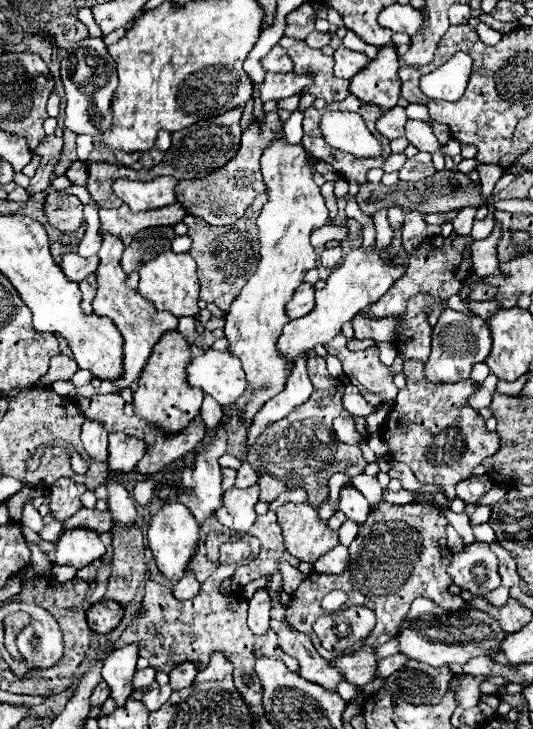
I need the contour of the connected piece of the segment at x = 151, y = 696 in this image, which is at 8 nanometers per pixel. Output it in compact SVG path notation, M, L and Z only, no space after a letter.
M163 685L163 687L151 689L151 691L143 697L143 705L145 705L149 711L157 711L157 709L161 709L161 705L165 705L165 701L169 701L171 693L173 693L171 685Z

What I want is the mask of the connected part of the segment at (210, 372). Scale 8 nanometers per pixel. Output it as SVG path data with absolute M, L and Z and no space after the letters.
M205 351L193 357L189 365L189 383L201 387L219 405L233 405L237 397L243 395L247 383L241 369L241 361L229 351Z

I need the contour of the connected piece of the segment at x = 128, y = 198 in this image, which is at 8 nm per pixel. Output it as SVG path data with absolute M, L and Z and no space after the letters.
M157 177L153 181L129 181L129 179L117 179L113 183L115 195L127 203L133 211L149 211L157 207L167 207L175 203L175 177Z

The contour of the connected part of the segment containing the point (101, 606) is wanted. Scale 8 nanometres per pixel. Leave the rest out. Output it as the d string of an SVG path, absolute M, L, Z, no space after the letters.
M103 599L95 605L91 605L87 611L89 627L95 633L109 633L111 629L115 629L119 625L121 617L123 617L123 605L119 601L111 601L111 599Z

